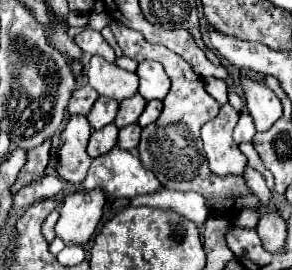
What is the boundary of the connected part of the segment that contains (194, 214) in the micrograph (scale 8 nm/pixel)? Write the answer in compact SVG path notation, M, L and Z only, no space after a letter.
M161 187L159 193L153 195L145 195L145 197L134 197L129 199L131 207L139 207L139 205L149 205L149 207L157 207L157 209L175 209L179 215L191 219L198 227L205 223L208 218L208 211L203 207L203 197L193 193L193 191L173 191L167 187Z

